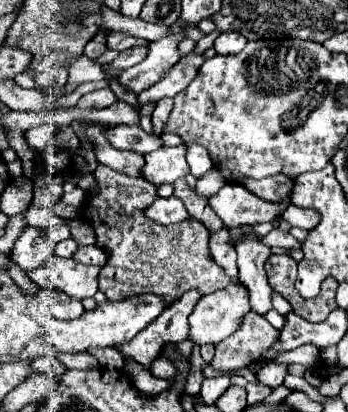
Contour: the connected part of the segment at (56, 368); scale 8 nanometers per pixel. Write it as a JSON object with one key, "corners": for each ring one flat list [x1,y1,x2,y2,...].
{"corners":[[39,357,39,359,33,359,31,369,33,369,31,375,35,375,35,373,55,373,55,375,59,375,59,373,67,371,65,365,61,365,57,361,57,357]]}

